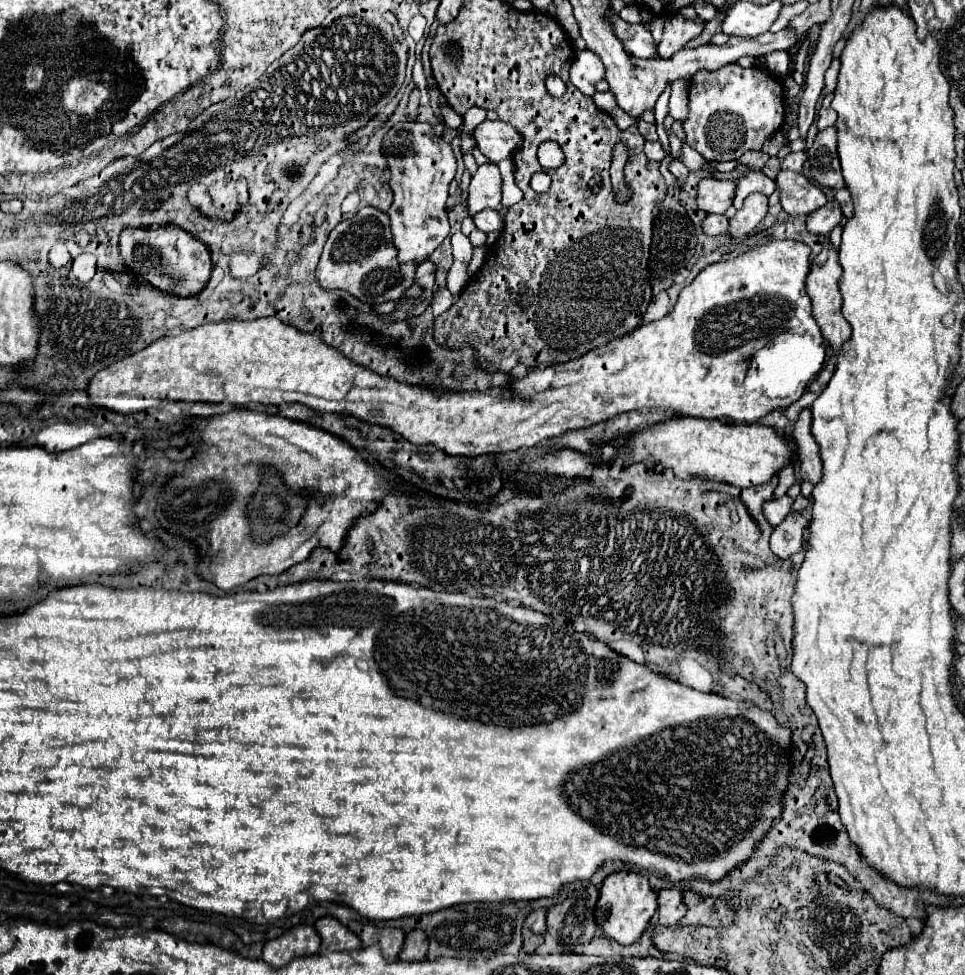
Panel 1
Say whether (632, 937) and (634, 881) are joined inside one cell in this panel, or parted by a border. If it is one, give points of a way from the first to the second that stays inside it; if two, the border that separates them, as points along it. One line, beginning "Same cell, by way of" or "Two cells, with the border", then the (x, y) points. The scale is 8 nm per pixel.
Same cell, by way of (632, 909)

